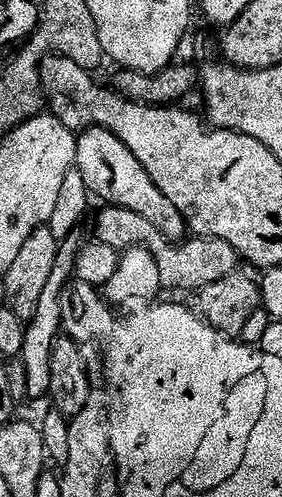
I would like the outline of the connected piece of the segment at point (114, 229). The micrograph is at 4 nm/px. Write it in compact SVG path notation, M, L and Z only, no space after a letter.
M104 206L97 217L96 240L118 251L132 248L144 248L155 257L161 274L161 287L198 291L211 283L217 283L227 275L236 272L239 256L235 248L223 239L216 237L191 237L184 242L173 242L166 239L149 220L121 207Z

